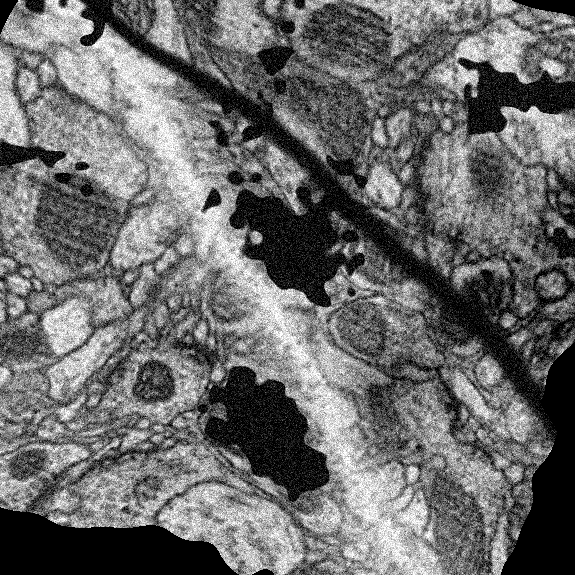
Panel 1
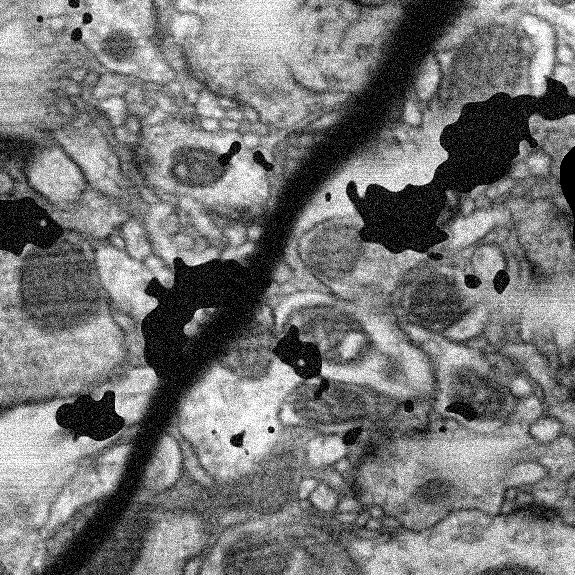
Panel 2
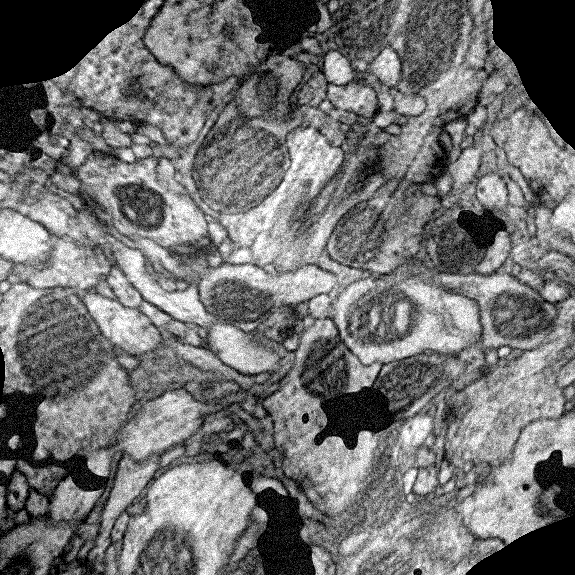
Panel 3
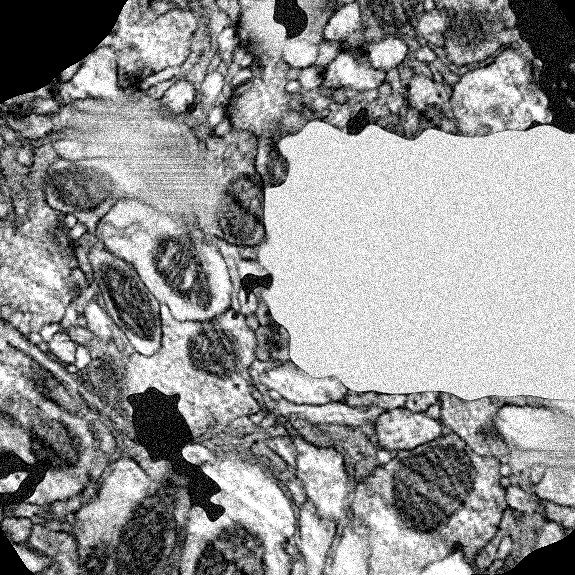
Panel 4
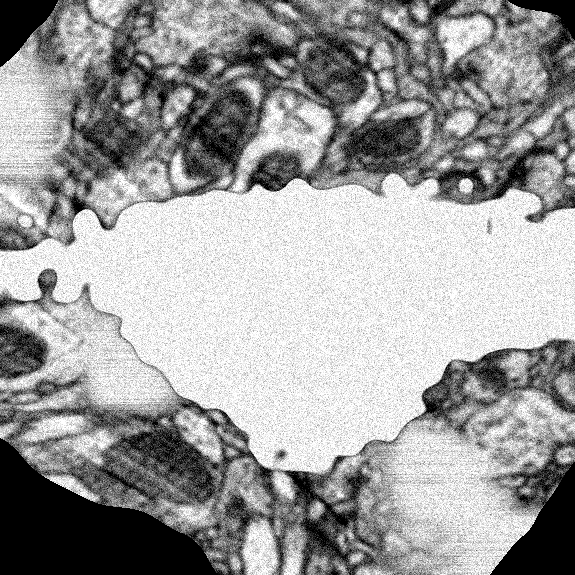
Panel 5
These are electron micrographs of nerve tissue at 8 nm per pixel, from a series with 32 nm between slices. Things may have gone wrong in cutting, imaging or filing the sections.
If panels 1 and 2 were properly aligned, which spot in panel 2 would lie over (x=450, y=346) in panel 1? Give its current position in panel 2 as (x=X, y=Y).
(x=436, y=271)

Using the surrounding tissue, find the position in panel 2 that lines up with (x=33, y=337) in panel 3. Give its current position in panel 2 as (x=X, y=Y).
(x=38, y=268)

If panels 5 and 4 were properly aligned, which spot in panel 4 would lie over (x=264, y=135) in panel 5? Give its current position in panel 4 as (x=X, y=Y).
(x=137, y=260)

